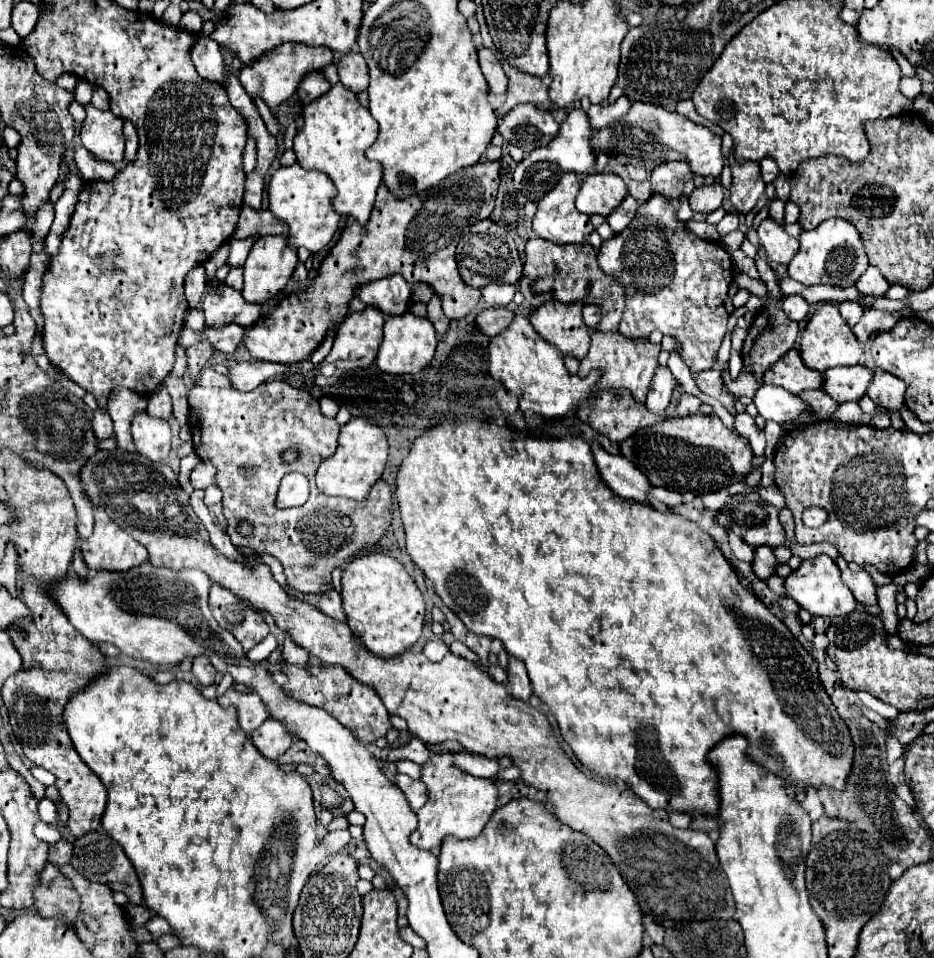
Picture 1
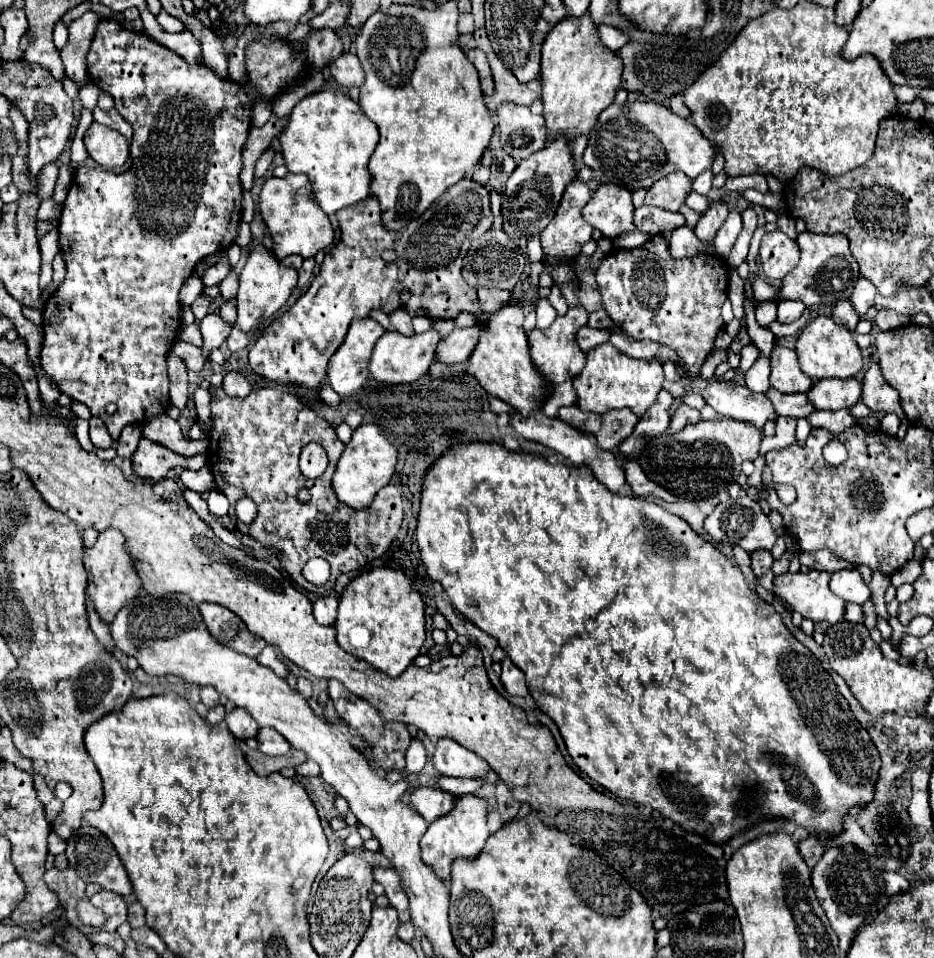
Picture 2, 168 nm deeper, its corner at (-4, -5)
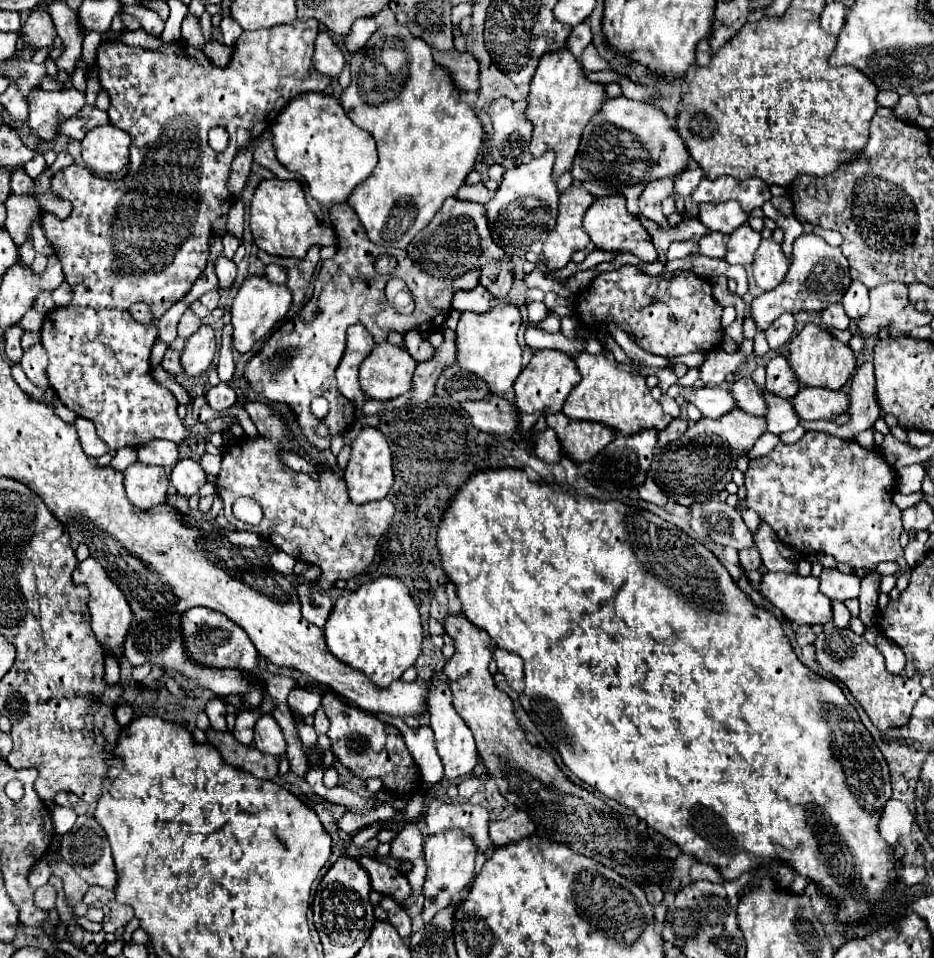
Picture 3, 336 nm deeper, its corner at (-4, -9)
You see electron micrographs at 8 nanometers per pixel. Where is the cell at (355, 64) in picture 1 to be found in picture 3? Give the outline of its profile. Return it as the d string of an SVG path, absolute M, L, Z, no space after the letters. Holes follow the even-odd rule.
M322 31L316 35L314 41L314 61L312 65L330 77L338 77L344 67L344 53L340 51L338 43L330 37L330 33Z

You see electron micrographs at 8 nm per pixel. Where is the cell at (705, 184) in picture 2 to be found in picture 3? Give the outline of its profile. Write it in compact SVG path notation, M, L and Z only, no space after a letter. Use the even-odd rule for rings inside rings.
M686 169L678 179L674 177L674 193L678 197L682 197L682 199L688 199L690 193L698 187L698 183L700 183L702 177L704 177L704 173L700 169L694 169L694 171Z

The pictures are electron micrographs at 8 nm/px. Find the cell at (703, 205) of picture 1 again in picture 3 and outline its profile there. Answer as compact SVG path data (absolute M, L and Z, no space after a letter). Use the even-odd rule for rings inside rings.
M712 231L712 233L708 233L708 237L700 239L700 253L706 257L724 257L726 243L728 243L728 235L724 235L720 231Z

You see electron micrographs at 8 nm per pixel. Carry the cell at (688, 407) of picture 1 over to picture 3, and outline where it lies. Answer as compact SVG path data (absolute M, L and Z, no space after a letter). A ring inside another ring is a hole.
M672 419L670 425L658 433L658 445L666 445L666 443L680 439L680 435L686 431L686 427L688 427L688 423L684 419Z

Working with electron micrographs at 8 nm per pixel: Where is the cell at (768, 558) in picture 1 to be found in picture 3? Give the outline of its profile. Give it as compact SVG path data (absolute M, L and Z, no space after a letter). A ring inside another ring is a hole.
M756 547L740 549L738 557L740 557L740 565L744 567L744 571L754 571L754 569L758 569L762 565L762 559L760 559L760 553L758 553Z

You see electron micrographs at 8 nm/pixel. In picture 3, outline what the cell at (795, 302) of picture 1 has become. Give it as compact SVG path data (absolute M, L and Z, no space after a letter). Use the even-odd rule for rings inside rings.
M790 313L780 315L768 329L766 329L766 341L772 351L780 349L784 343L790 341L794 333L794 317Z

